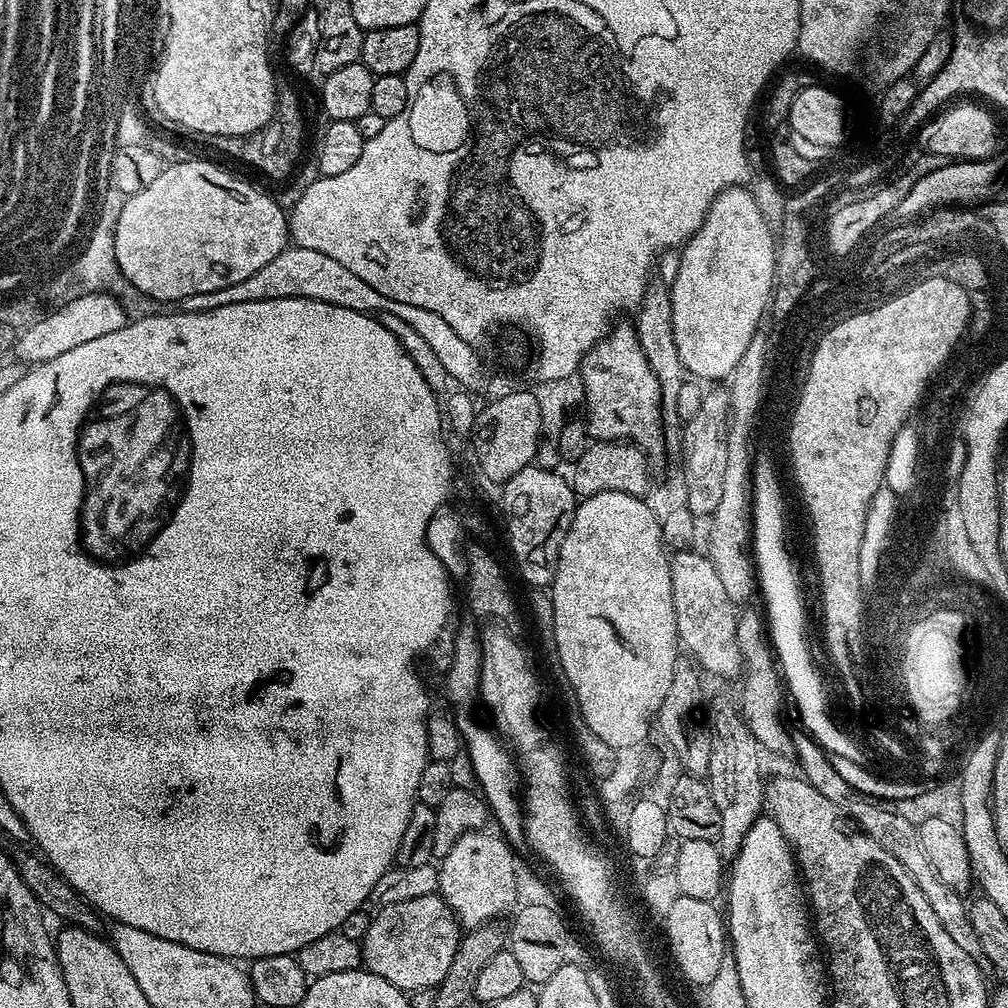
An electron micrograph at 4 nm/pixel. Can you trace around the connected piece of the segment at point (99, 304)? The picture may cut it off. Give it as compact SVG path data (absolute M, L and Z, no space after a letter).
M105 292L84 294L72 302L67 302L61 309L46 314L42 322L34 322L17 335L14 356L17 361L23 361L29 366L41 364L50 358L58 358L58 354L66 354L66 350L74 350L93 338L114 334L114 330L122 330L122 326L127 323L129 319L124 307L113 296Z

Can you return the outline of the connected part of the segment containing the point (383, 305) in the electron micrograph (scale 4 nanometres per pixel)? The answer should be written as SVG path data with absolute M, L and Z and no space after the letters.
M289 245L278 254L277 258L262 266L257 273L245 281L236 282L220 290L206 291L204 294L188 295L184 299L169 301L164 305L164 313L202 313L221 306L230 306L237 302L268 301L270 298L314 298L315 301L330 302L331 305L343 306L348 310L358 310L366 314L394 314L393 299L379 294L372 286L351 273L342 263L328 254L310 250L309 247Z

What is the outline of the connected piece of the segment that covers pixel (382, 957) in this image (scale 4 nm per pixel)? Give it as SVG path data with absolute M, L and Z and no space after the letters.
M435 894L394 902L377 912L360 944L363 967L378 974L378 978L386 978L390 986L398 986L405 994L439 988L450 962L454 962L462 935L462 925L452 907Z

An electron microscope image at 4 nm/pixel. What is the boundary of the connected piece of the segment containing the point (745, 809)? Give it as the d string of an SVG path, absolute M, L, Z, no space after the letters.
M751 738L750 740L732 740L732 744L716 744L716 768L709 768L706 780L710 785L712 790L712 797L714 798L714 806L718 806L718 810L722 814L722 830L720 831L718 837L718 847L720 850L721 856L725 858L731 858L736 855L736 851L742 846L742 838L746 838L746 834L750 834L750 826L754 826L754 822L760 819L762 815L762 809L765 807L766 801L764 799L764 790L766 787L765 777L760 777L760 772L756 767L760 764L760 757L762 756L762 749L759 745L752 748L752 741L755 738Z

